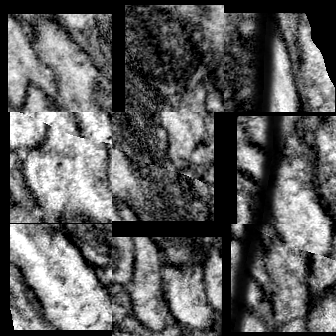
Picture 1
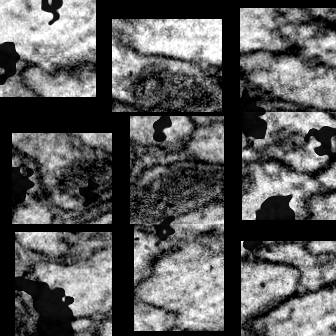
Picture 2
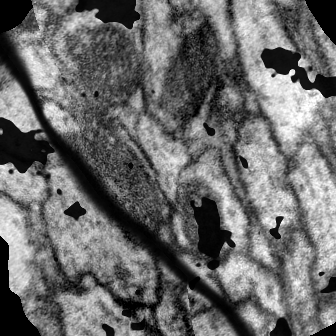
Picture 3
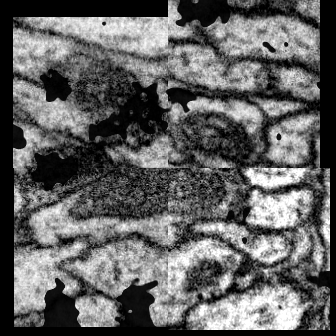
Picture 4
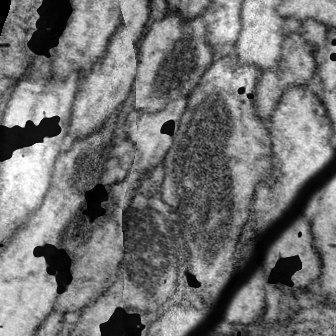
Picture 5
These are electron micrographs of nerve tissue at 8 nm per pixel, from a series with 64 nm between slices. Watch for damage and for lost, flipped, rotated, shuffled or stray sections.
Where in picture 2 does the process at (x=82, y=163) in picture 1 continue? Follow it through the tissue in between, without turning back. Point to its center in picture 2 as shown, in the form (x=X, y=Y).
(x=209, y=283)

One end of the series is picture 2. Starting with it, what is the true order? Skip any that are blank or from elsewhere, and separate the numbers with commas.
2, 5, 3, 4, 1

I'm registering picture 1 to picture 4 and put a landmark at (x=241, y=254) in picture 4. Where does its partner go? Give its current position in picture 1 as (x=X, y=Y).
(x=136, y=291)

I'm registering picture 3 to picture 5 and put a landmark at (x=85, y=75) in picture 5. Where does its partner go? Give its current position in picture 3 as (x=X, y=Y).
(x=297, y=179)

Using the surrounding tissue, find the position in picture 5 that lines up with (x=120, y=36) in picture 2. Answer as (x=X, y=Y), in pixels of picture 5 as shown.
(x=24, y=201)

